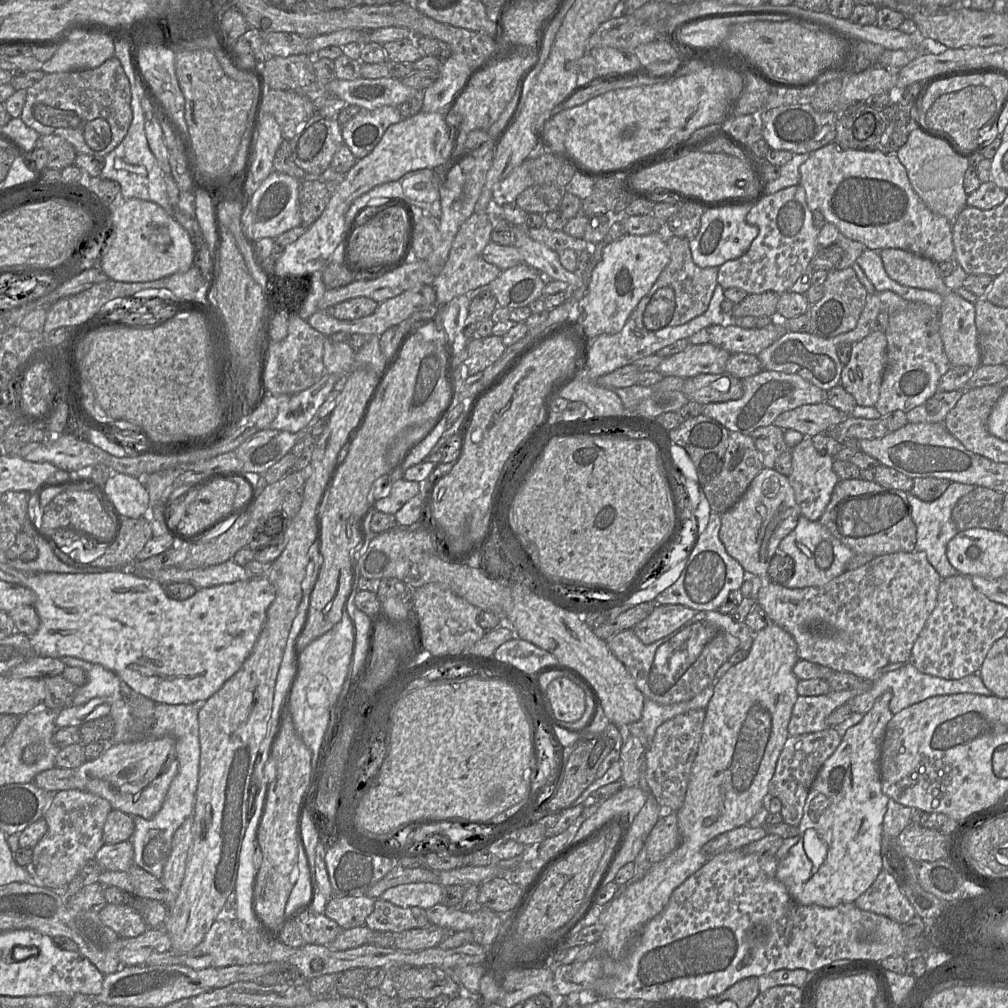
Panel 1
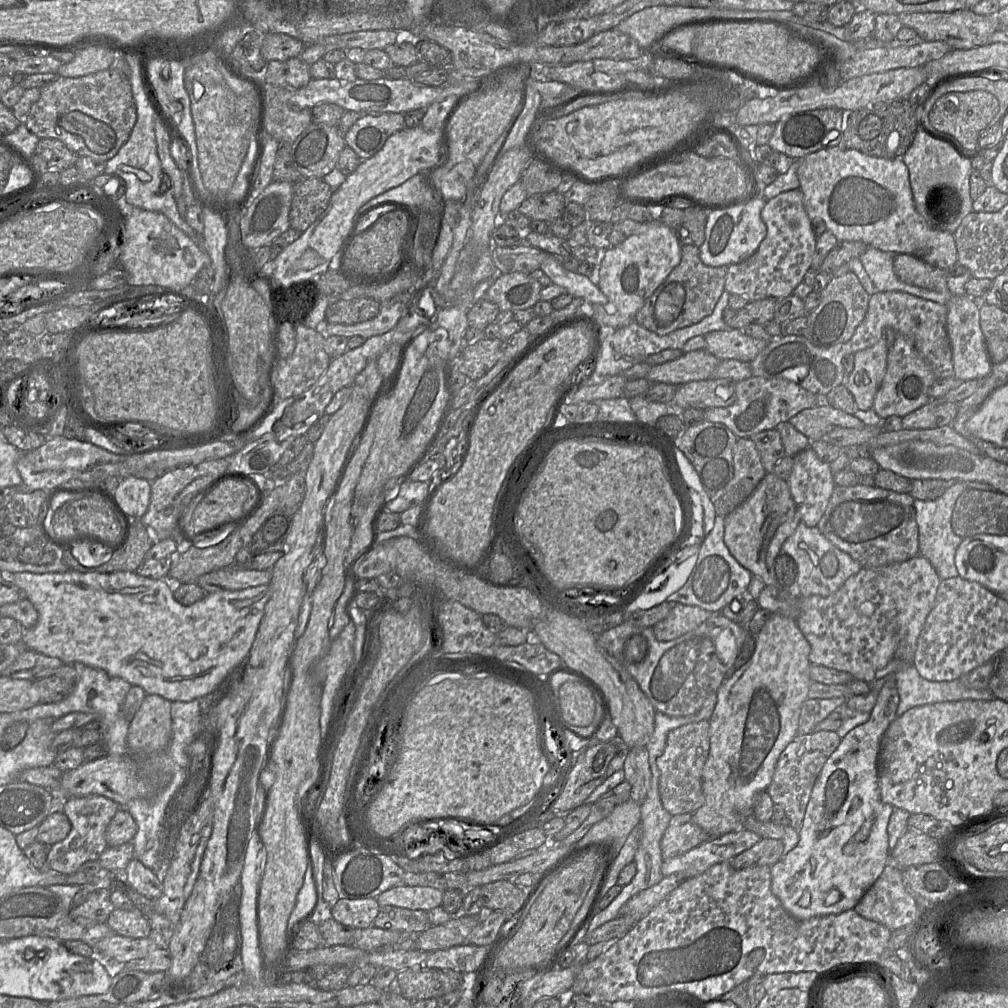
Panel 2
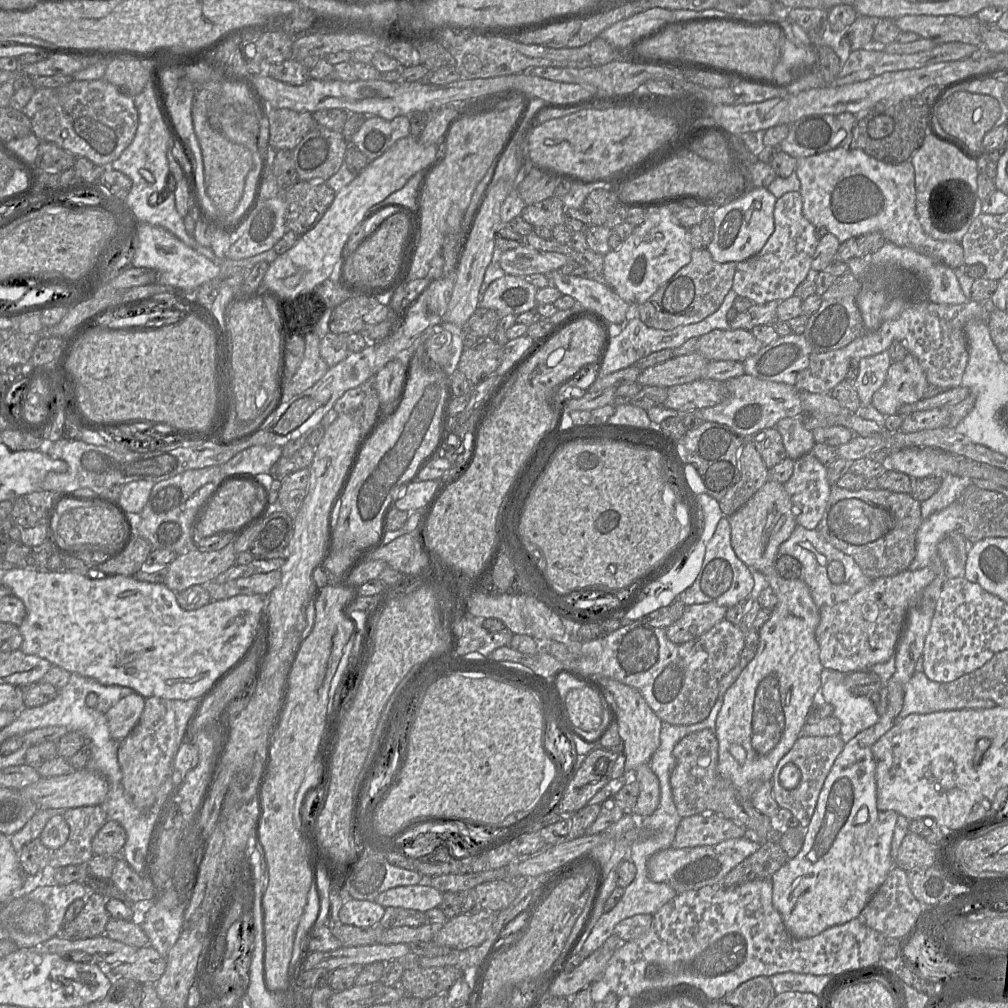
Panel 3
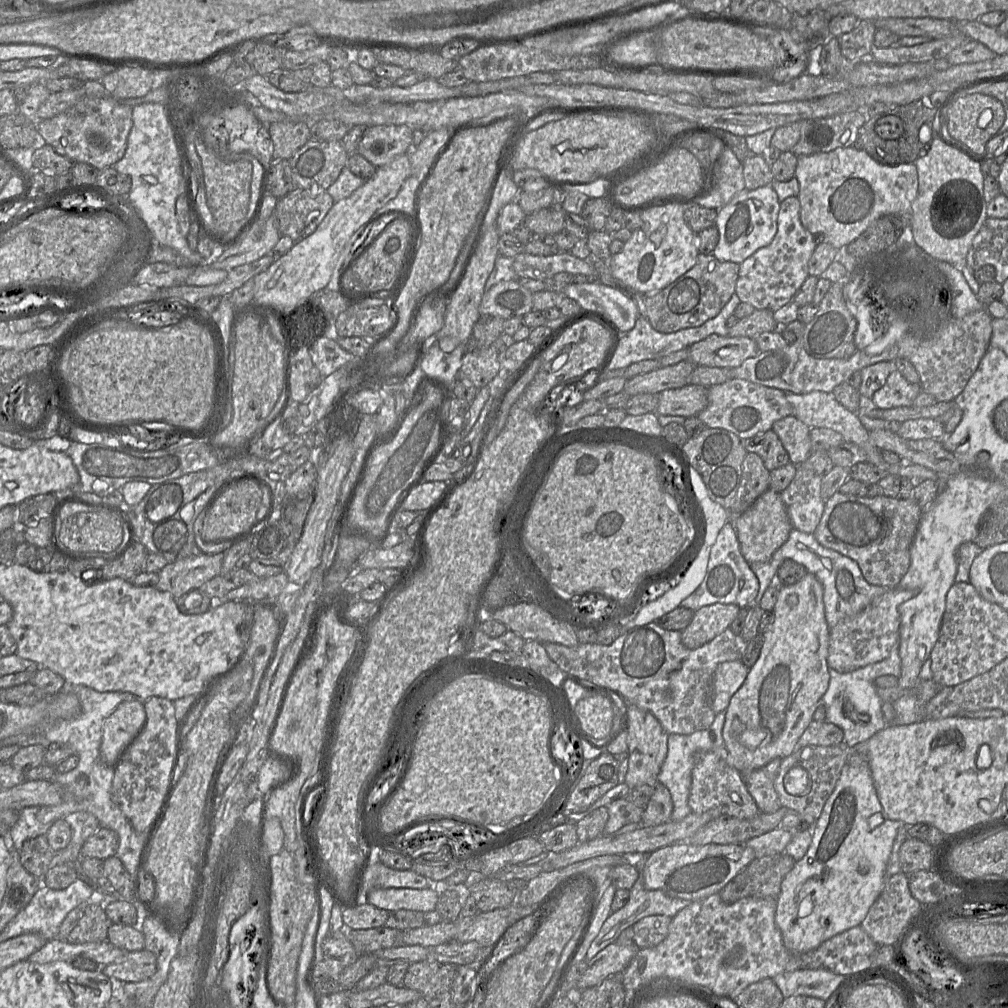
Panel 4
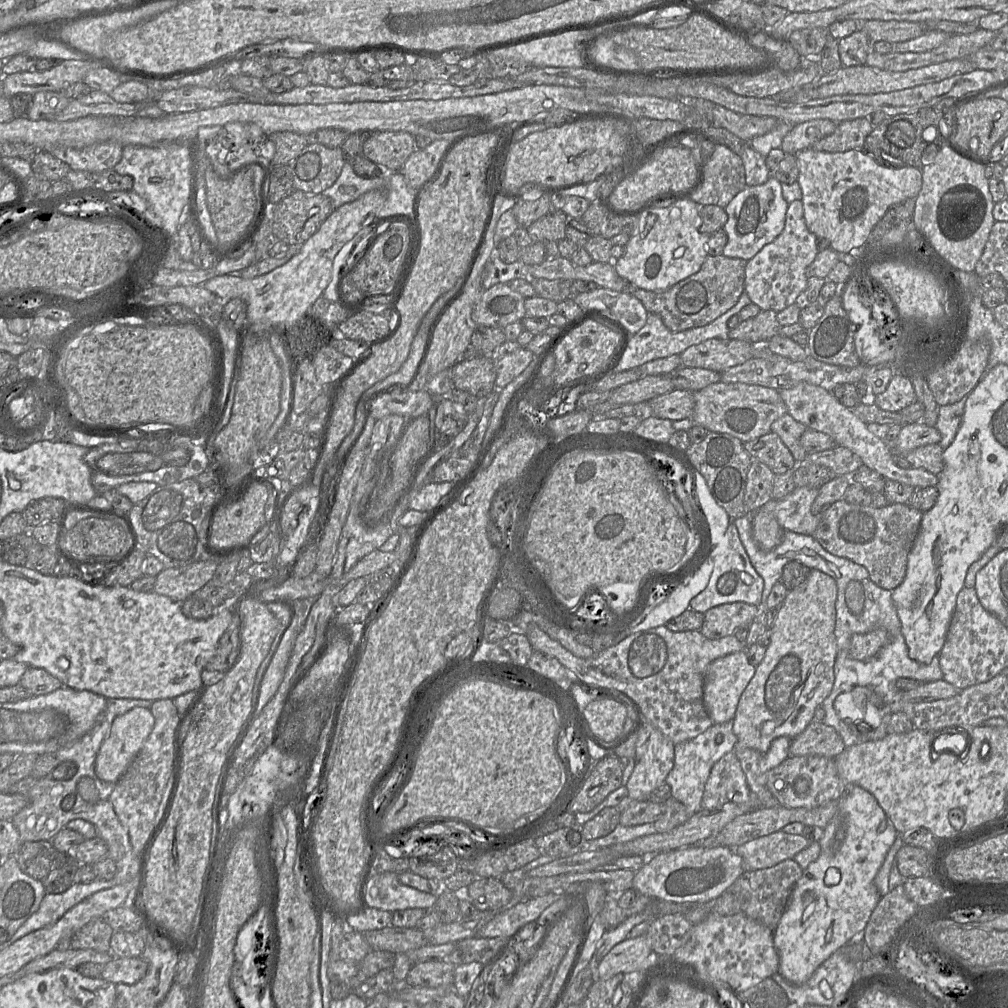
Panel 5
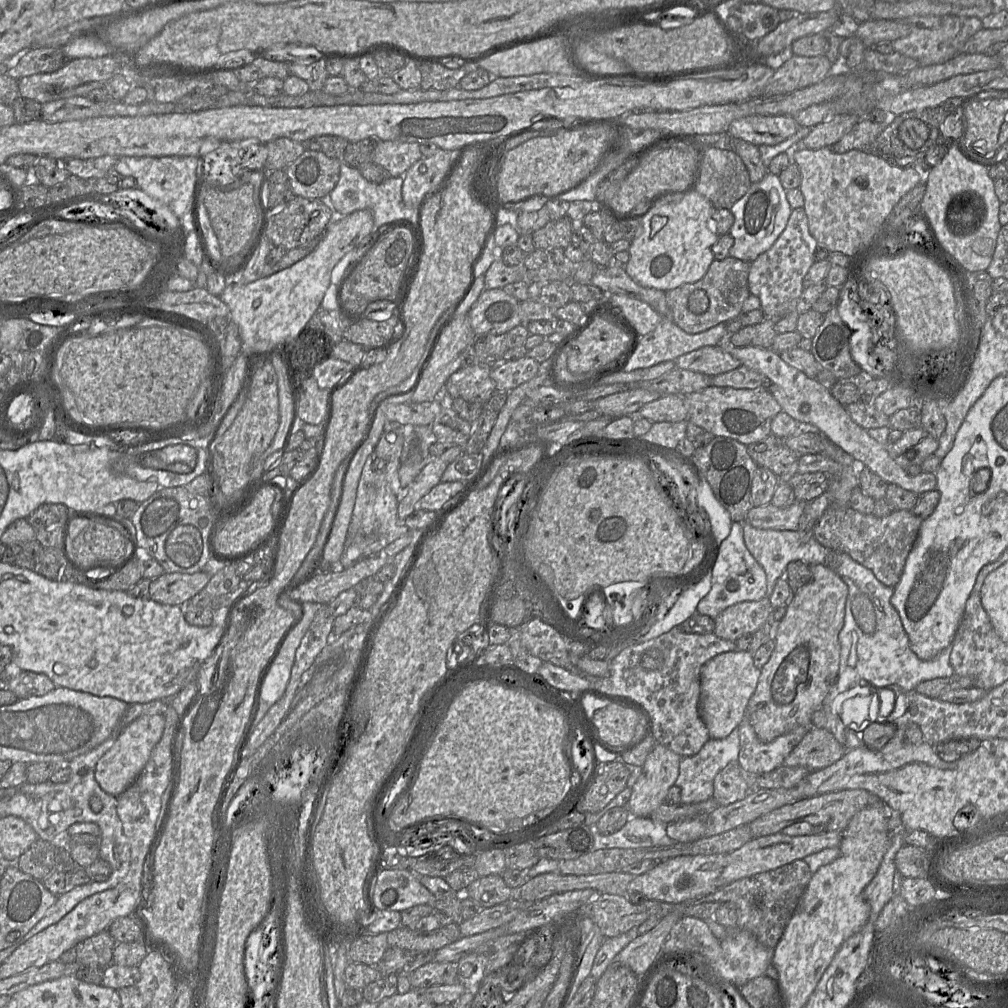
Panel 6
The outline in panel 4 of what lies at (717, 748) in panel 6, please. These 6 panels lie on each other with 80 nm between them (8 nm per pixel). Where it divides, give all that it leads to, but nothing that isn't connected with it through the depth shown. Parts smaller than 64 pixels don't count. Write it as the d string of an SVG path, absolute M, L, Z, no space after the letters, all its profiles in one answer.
M720 712L715 715L714 721L708 729L696 731L690 735L668 734L668 752L657 781L668 788L672 797L673 811L670 821L680 821L692 813L688 803L692 770L700 753L712 751L719 746L725 746L722 736L724 721L725 712Z

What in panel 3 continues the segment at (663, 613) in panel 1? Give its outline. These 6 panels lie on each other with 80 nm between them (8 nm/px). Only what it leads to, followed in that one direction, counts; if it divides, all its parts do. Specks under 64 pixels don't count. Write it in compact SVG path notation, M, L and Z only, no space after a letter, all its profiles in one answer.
M714 603L686 606L682 617L665 628L666 636L676 644L693 640L725 619L727 609Z

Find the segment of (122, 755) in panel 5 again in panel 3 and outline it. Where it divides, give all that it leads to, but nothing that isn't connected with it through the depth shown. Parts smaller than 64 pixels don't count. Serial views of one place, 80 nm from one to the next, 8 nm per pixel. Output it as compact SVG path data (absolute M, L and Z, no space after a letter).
M134 692L122 698L107 713L110 735L121 742L137 725L145 706L145 698Z

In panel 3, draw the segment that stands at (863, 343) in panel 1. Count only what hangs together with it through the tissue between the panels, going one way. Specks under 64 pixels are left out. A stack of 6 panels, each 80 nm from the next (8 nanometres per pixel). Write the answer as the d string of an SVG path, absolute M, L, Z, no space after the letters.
M887 351L859 360L859 372L853 383L861 405L872 404L874 393L884 384L892 361Z

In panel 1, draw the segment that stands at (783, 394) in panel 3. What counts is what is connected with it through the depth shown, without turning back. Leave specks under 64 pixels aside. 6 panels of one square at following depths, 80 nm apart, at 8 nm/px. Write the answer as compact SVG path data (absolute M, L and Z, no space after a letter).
M762 370L742 380L743 395L737 400L703 405L702 414L710 417L729 432L750 435L754 430L772 425L783 412L807 404L825 402L825 391L805 380L798 374Z

